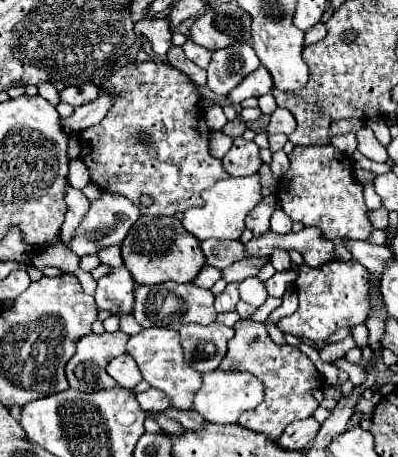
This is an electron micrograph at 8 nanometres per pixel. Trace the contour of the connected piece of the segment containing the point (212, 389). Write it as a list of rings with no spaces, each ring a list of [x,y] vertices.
[[[215,369],[215,371],[209,371],[203,375],[203,387],[195,395],[193,409],[197,413],[201,413],[205,417],[205,421],[209,421],[209,423],[229,425],[229,423],[237,423],[237,419],[243,411],[255,409],[263,401],[263,395],[265,395],[263,385],[255,375],[251,375],[247,371]]]

